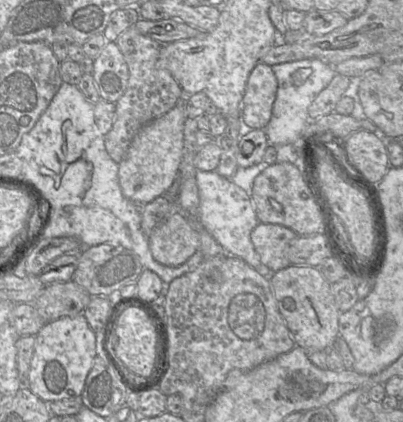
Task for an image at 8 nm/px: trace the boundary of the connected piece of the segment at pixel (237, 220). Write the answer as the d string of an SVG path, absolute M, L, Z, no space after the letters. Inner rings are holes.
M197 170L196 183L200 199L198 219L201 225L229 254L239 257L260 274L269 277L273 272L261 263L250 238L252 230L259 223L251 197L230 178L216 171Z

